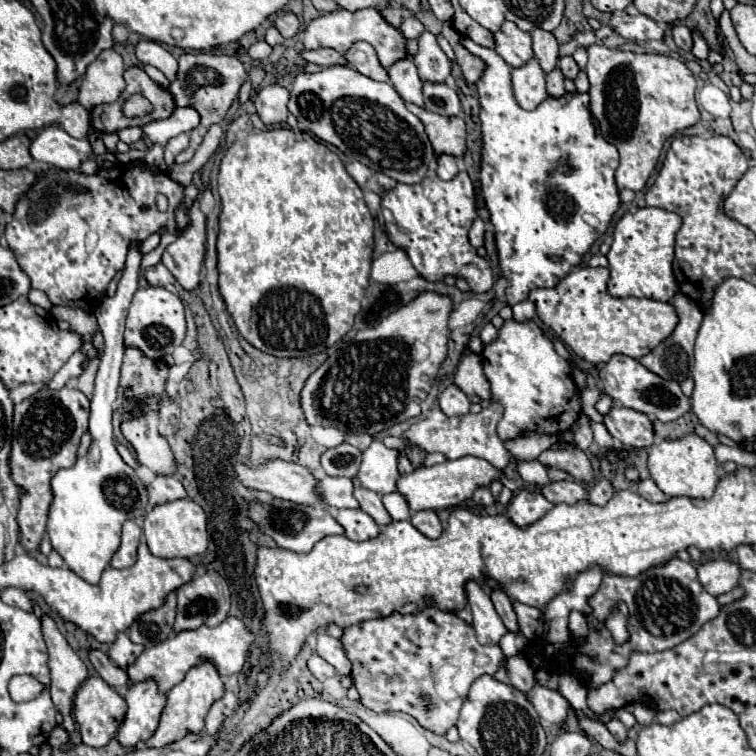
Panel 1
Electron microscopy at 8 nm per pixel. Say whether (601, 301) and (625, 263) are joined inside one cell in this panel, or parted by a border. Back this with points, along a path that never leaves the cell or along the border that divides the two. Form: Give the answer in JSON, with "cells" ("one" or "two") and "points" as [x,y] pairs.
{"cells":"two","points":[[608,268],[609,283],[607,288],[608,293],[612,297],[647,297],[648,299],[655,299],[656,301],[661,301],[664,303],[672,302]]}

